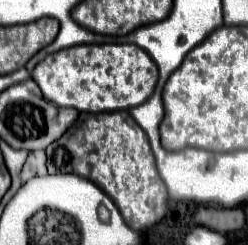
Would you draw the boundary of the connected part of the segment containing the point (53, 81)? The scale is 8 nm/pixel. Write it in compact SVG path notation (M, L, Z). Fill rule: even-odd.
M75 45L47 55L35 65L31 77L39 85L43 97L59 107L73 107L85 113L105 113L137 107L147 101L157 85L159 73L153 59L135 45Z

